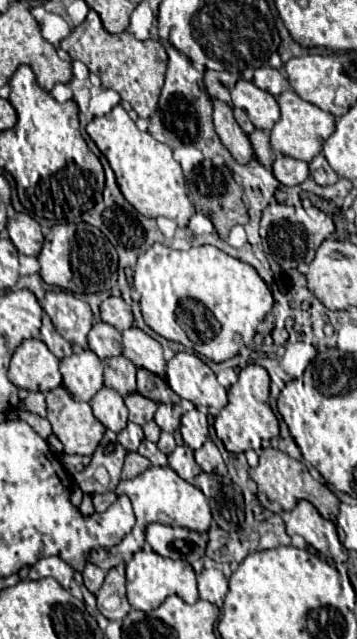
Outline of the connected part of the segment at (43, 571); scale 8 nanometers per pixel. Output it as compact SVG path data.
M45 557L39 559L29 571L29 579L43 579L43 577L53 577L65 589L69 589L73 583L73 569L59 557Z

